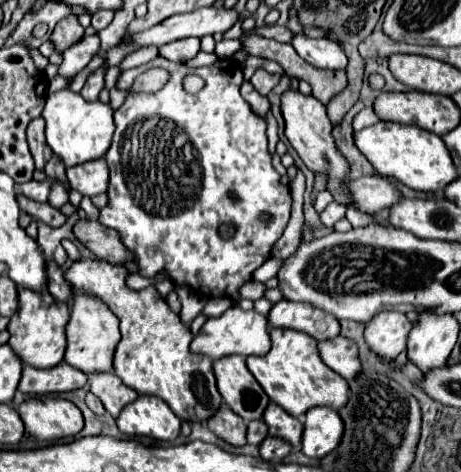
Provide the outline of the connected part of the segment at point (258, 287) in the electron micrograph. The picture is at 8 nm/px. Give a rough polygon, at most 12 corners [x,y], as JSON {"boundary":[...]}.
{"boundary":[[247,282],[241,288],[241,298],[259,300],[265,294],[265,284]]}

